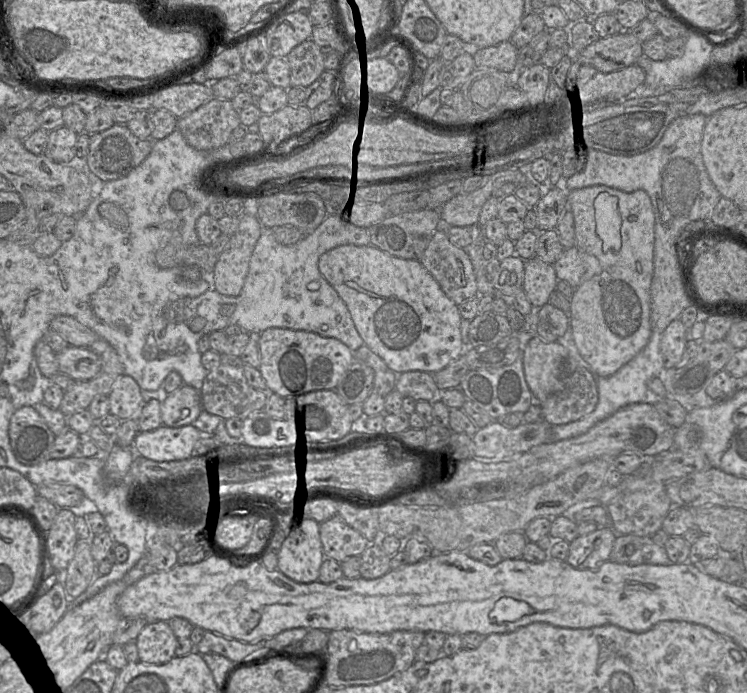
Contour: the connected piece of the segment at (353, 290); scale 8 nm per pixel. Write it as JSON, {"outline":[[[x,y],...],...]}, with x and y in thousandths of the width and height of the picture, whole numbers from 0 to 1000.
{"outline":[[[497,352],[456,354],[428,369],[426,388],[462,437],[487,496],[531,541],[546,535],[584,538],[622,509],[613,440],[597,427],[561,375],[529,371]]]}

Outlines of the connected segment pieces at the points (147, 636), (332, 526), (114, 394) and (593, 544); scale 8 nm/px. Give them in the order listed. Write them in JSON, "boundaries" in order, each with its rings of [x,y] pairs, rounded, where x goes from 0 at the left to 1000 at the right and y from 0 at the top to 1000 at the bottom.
{"boundaries":[[[[224,896],[198,899],[182,922],[186,954],[221,958],[233,949],[237,921]]],[[[452,743],[428,756],[428,779],[435,804],[452,811],[485,799],[495,785],[485,771]]],[[[165,540],[153,550],[145,579],[146,597],[166,608],[183,599],[195,579],[195,567],[177,544]]],[[[818,759],[802,760],[790,771],[774,773],[762,784],[758,810],[772,821],[798,823],[811,810],[817,810],[825,775]]]]}

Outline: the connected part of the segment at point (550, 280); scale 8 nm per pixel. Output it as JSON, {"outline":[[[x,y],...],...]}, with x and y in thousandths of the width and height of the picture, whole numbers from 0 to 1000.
{"outline":[[[718,369],[703,377],[700,418],[715,444],[734,437],[739,420],[744,418],[743,388]]]}

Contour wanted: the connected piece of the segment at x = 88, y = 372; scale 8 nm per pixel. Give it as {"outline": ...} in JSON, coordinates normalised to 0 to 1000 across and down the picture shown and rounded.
{"outline":[[[91,499],[75,511],[79,537],[99,550],[126,545],[135,534],[134,515],[118,501]]]}

